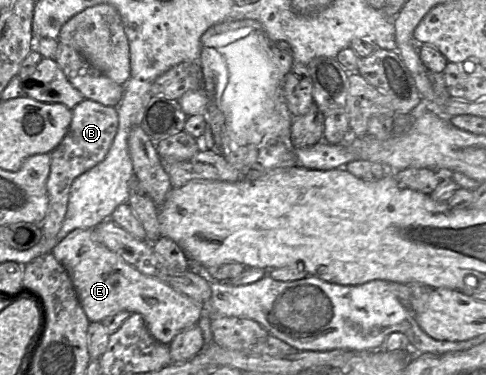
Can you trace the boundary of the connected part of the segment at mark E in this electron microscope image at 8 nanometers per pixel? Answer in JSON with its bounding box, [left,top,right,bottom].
[51,229,204,345]

